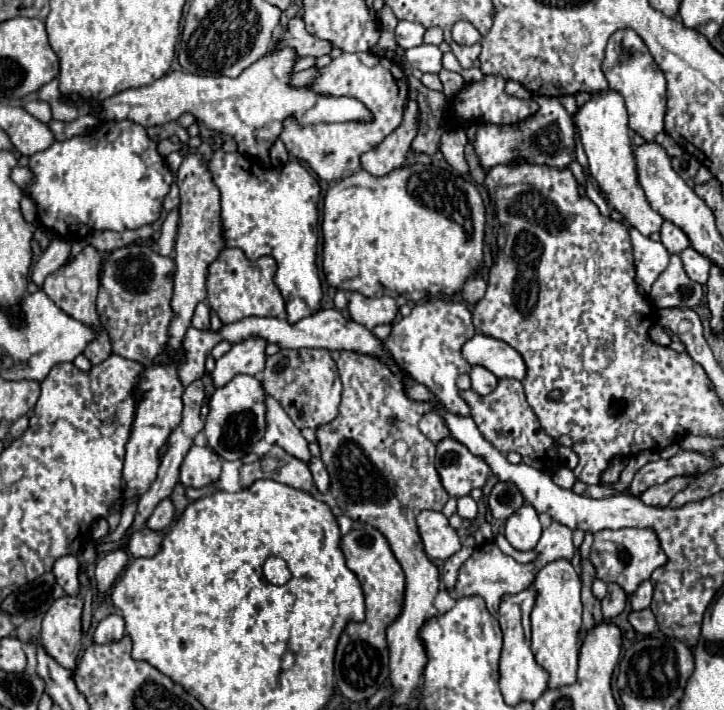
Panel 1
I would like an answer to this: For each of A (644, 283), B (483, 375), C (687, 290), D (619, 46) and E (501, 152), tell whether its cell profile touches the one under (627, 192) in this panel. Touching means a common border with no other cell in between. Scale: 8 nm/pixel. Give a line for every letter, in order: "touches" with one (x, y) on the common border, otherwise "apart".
A: touches (628, 222)
B: apart
C: apart
D: touches (624, 106)
E: touches (573, 121)

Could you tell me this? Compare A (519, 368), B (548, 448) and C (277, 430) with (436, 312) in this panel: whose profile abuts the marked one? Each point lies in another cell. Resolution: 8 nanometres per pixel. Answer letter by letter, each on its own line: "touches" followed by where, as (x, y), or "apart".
A: touches (462, 349)
B: touches (465, 401)
C: apart

